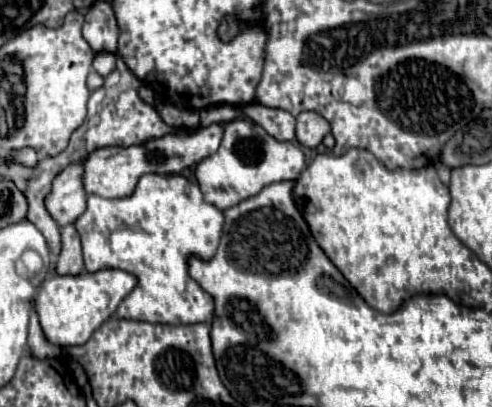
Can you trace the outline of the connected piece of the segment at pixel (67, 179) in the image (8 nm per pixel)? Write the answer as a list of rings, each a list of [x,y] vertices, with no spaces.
[[[72,163],[54,179],[52,193],[46,199],[46,207],[60,227],[74,223],[86,211],[86,191],[82,185],[82,175],[84,165]]]

